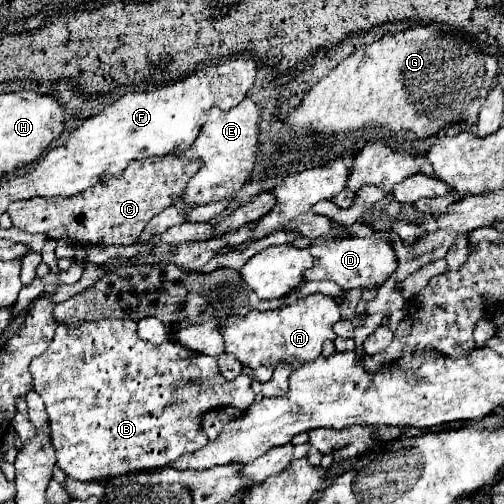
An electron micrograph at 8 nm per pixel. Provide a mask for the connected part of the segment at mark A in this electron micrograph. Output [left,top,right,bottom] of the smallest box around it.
[223,294,341,368]

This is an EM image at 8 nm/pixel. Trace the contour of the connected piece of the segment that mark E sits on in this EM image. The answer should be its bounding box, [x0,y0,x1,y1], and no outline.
[175,98,261,204]

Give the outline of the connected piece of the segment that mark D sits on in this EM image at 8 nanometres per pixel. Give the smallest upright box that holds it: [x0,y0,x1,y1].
[305,238,397,290]

